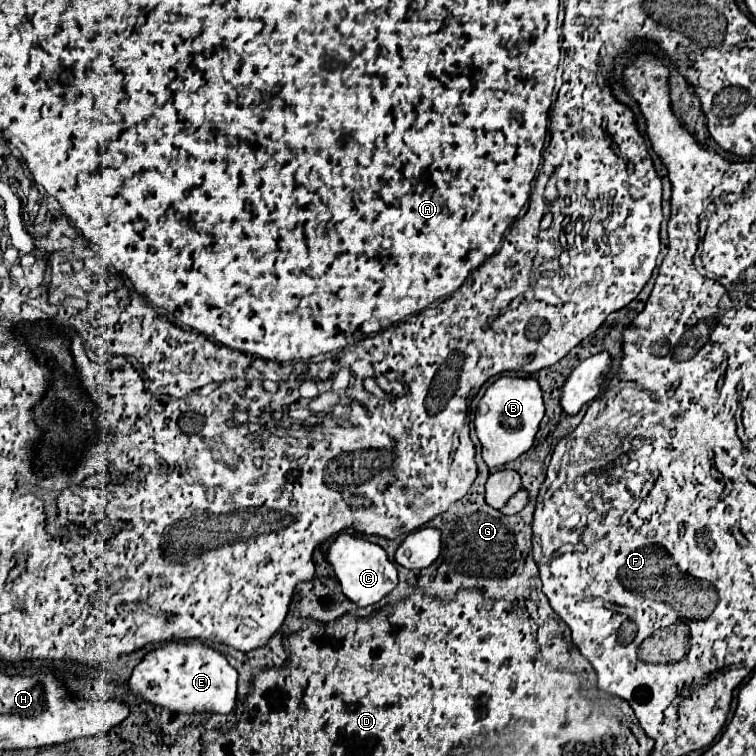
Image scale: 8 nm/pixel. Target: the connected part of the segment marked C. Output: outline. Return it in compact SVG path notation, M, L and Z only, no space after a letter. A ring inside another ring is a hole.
M339 534L327 552L327 560L335 570L335 576L343 588L343 594L357 606L369 606L369 604L379 602L399 582L397 580L397 564L387 558L387 552L381 546L369 542L361 536Z

